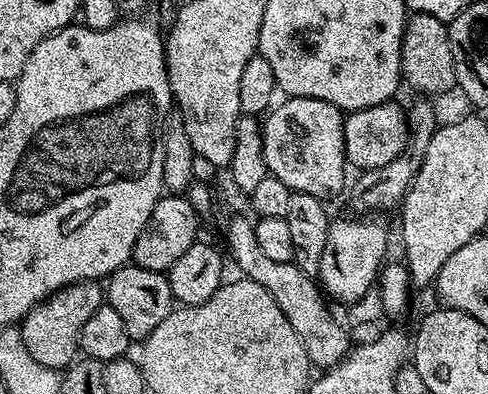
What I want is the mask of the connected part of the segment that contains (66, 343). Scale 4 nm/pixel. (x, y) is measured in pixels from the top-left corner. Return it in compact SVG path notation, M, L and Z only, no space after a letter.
M95 280L74 282L63 286L56 294L50 294L44 302L38 302L23 317L18 327L21 340L25 348L29 348L33 360L45 364L45 368L53 368L60 372L66 370L80 353L81 328L85 328L89 316L93 316L93 312L97 312L97 308L104 305L104 302L104 287Z

